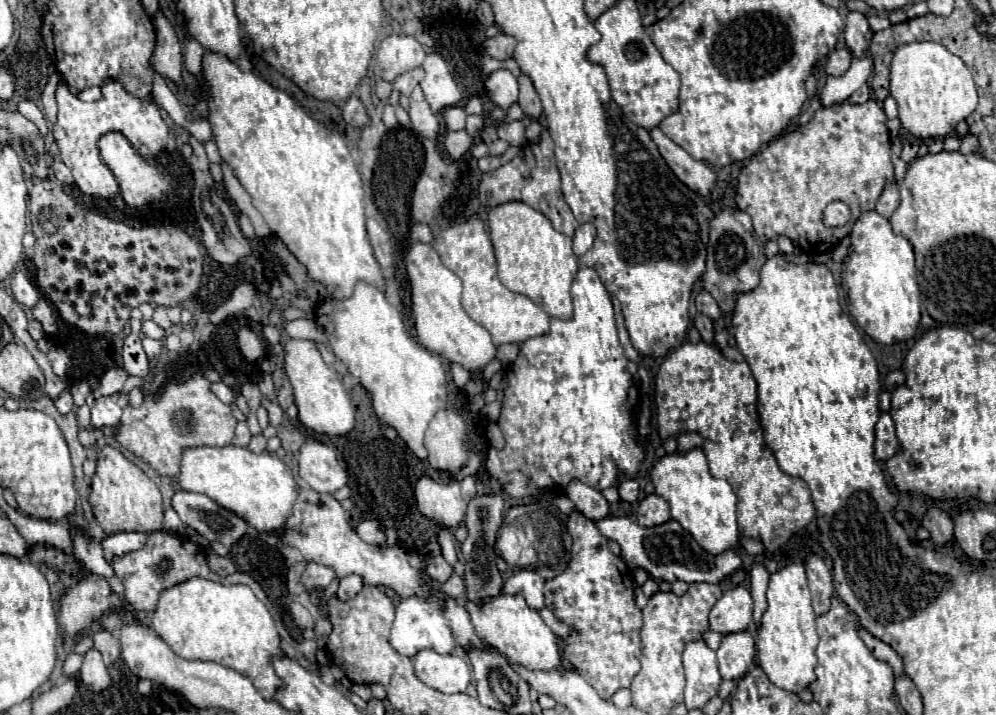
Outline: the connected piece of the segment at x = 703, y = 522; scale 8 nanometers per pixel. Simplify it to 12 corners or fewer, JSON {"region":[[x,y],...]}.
{"region":[[701,448],[651,468],[655,494],[709,554],[739,544],[737,496]]}

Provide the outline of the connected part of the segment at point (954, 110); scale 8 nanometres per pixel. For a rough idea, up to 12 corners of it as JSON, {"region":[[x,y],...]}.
{"region":[[937,42],[897,48],[891,96],[915,138],[977,108],[969,68]]}

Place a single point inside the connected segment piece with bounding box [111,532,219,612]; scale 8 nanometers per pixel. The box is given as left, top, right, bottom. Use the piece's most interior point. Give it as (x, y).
(166, 560)

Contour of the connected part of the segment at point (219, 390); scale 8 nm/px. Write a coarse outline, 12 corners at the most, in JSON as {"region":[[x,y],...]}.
{"region":[[223,382],[213,384],[211,390],[221,402],[233,404],[235,394]]}

